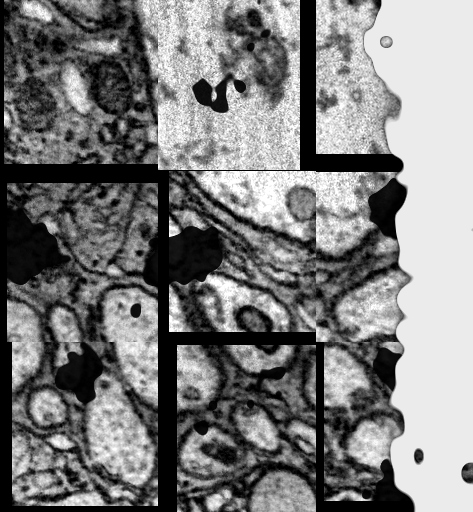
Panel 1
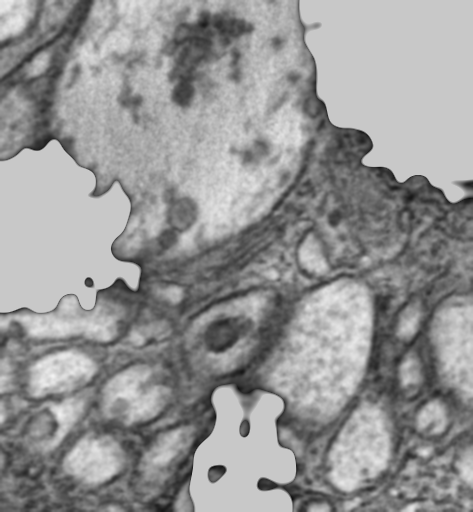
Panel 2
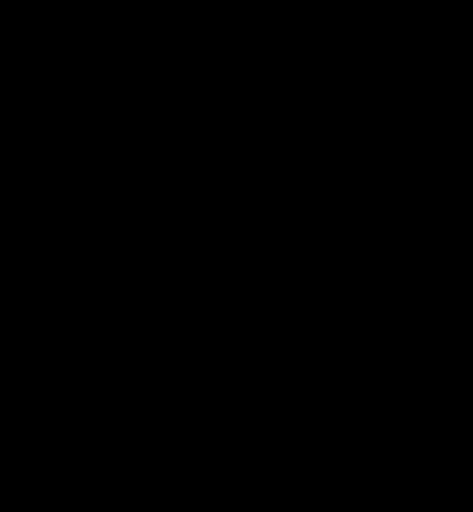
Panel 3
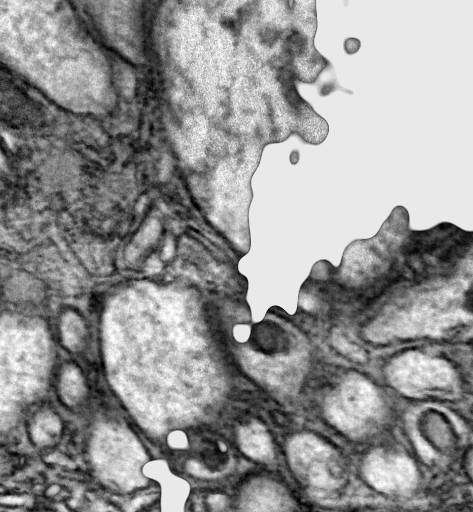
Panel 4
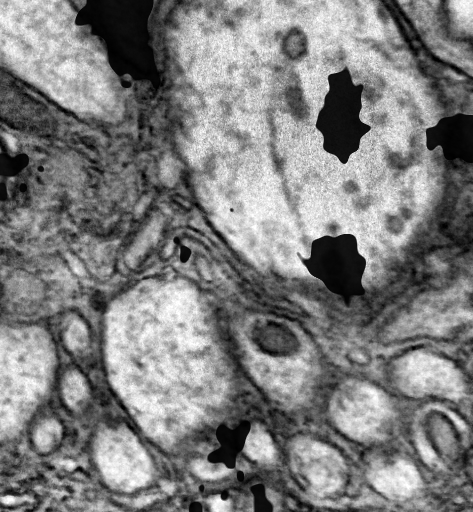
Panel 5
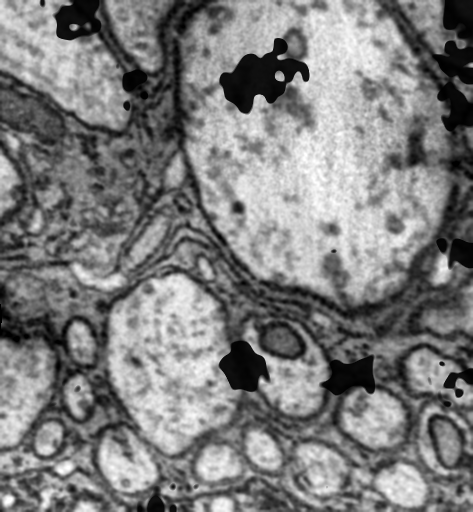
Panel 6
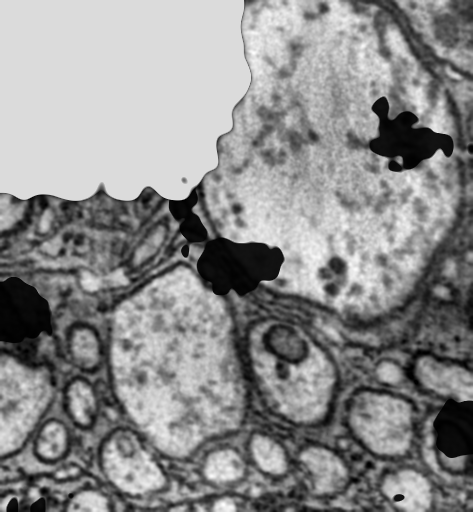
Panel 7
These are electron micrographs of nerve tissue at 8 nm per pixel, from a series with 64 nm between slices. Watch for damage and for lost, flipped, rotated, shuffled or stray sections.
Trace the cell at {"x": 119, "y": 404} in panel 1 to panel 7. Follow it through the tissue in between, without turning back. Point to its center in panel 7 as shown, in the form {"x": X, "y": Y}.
{"x": 131, "y": 469}

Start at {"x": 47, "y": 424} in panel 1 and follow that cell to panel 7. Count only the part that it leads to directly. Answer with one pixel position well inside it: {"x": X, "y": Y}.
{"x": 53, "y": 440}

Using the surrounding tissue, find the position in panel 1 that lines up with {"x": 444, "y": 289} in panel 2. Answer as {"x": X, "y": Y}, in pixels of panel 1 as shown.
{"x": 35, "y": 301}

